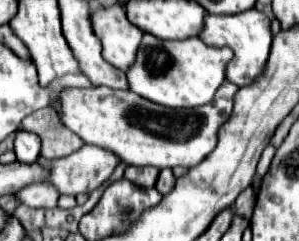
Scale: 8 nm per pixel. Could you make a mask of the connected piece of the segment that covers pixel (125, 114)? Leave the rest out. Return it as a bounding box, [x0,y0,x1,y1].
[61,82,238,168]

